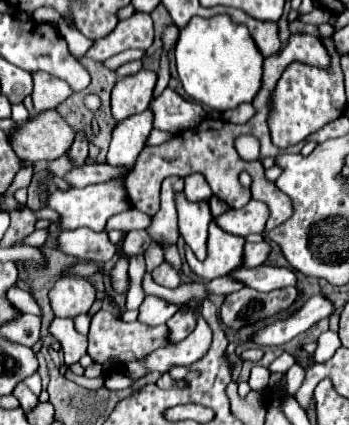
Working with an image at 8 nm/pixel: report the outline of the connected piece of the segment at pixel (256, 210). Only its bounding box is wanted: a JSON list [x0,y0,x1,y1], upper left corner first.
[215,198,269,238]

